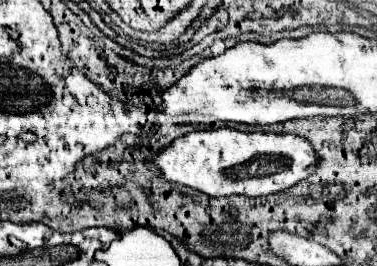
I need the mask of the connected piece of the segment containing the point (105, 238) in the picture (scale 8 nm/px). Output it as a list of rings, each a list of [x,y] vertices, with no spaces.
[[[85,228],[85,230],[79,230],[75,234],[69,234],[69,240],[67,244],[73,244],[73,246],[83,246],[83,250],[89,246],[95,246],[97,248],[107,248],[115,238],[119,236],[119,232],[113,232],[113,230],[107,230],[107,228]]]

